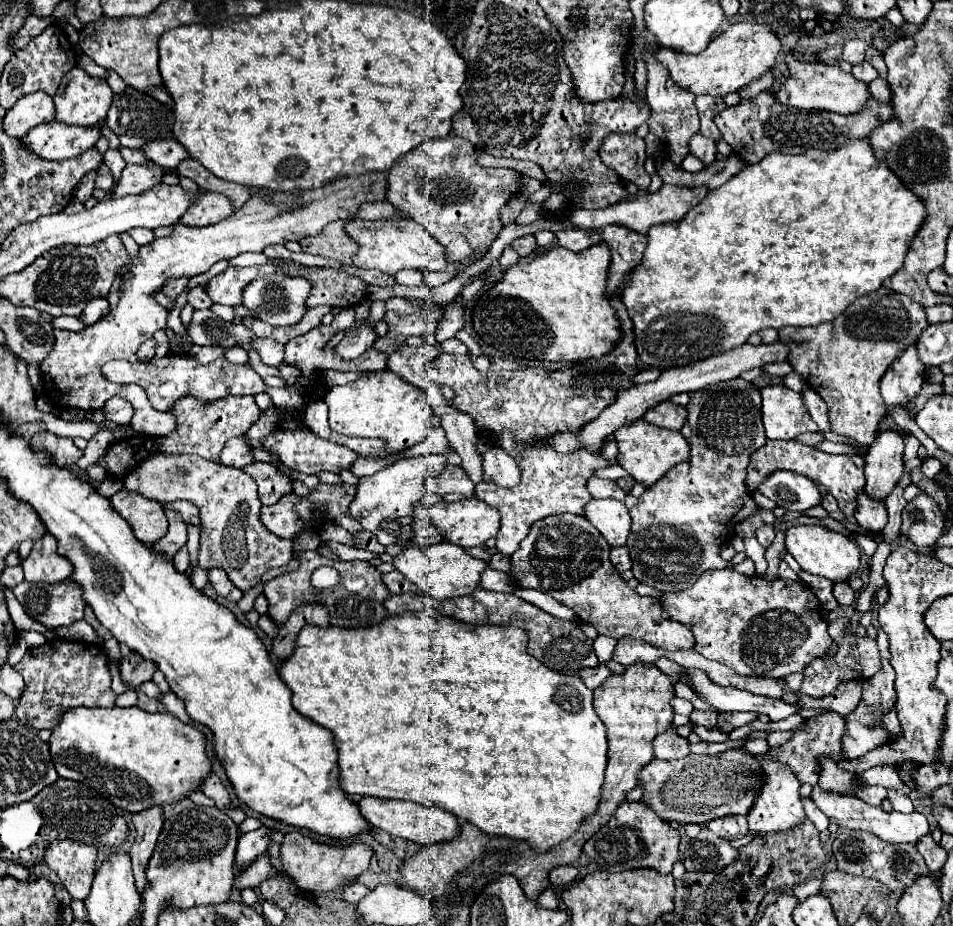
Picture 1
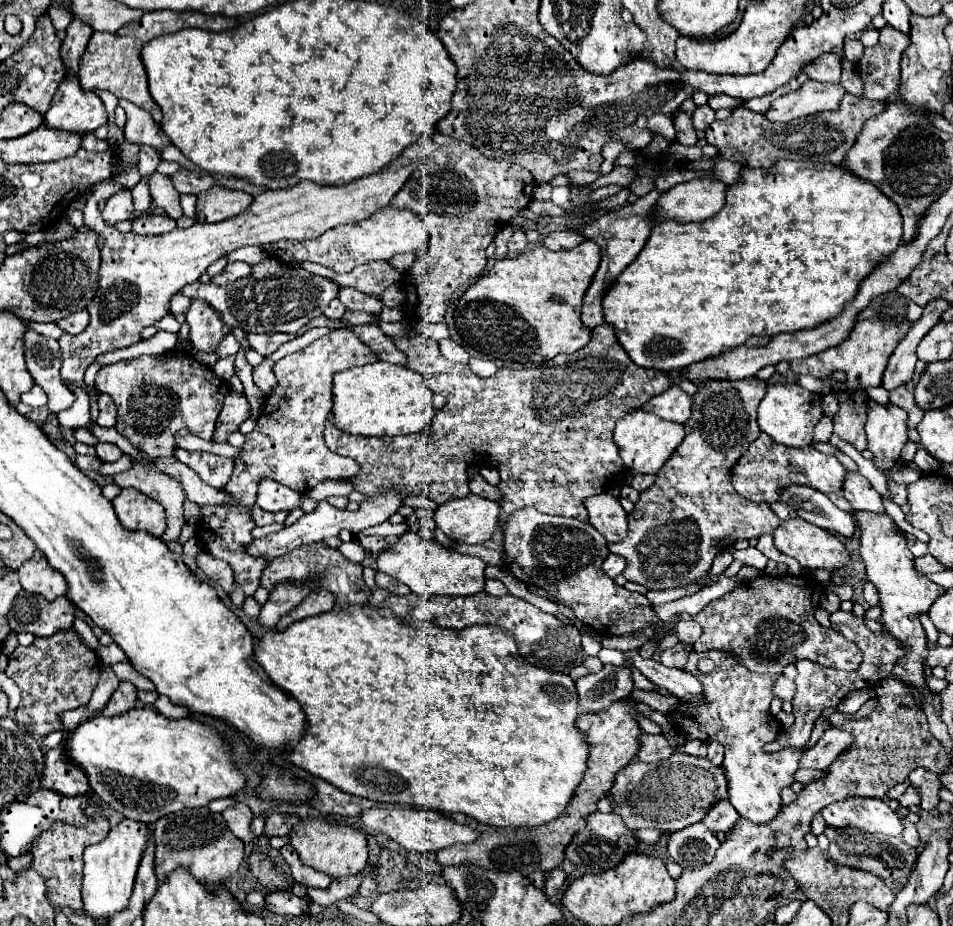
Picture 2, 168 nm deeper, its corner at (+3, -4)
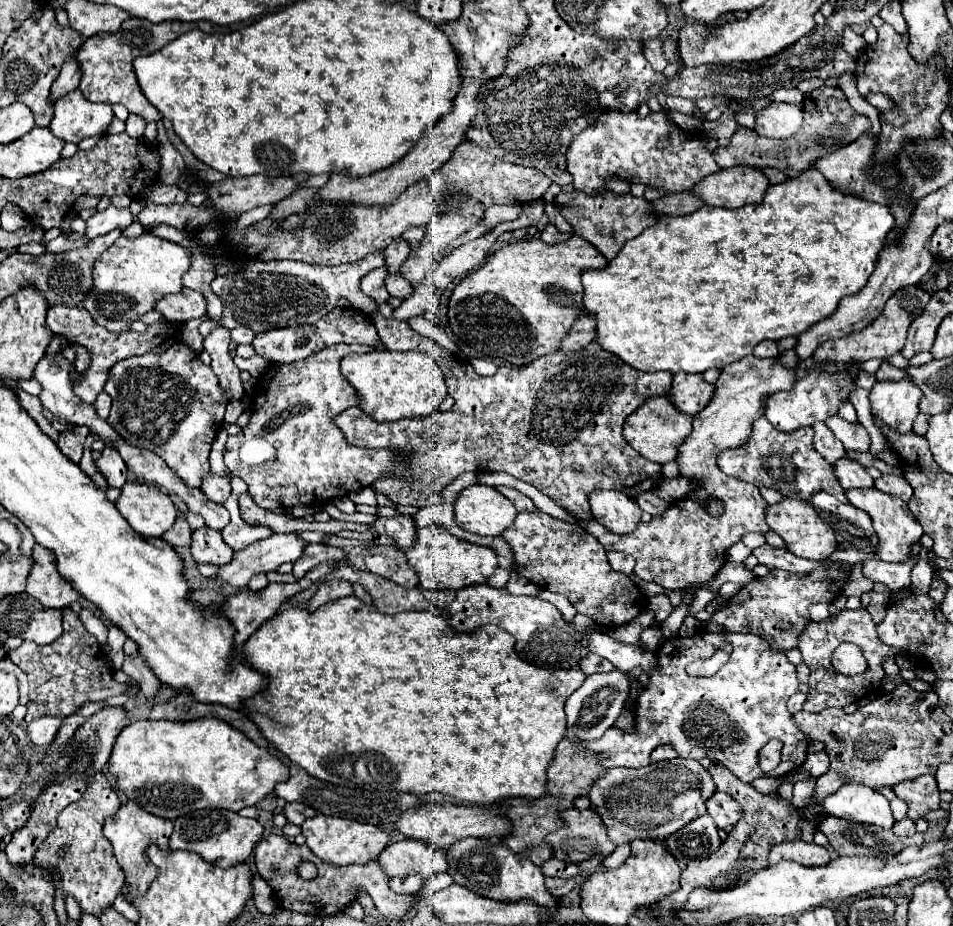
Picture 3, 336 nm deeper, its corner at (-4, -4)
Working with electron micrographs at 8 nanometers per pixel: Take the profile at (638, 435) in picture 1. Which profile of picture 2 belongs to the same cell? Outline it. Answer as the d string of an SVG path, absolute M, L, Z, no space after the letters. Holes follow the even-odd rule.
M640 409L622 417L614 429L614 443L620 449L624 467L630 473L642 473L642 475L656 475L660 471L660 467L672 457L672 453L682 443L682 439L684 439L682 425L670 423L670 421L660 421L656 415L644 413Z

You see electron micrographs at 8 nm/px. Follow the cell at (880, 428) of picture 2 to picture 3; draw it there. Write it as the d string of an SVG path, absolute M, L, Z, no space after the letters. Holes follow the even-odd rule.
M909 375L901 381L875 381L869 395L873 415L881 417L891 429L899 429L899 433L911 431L921 397L923 391Z

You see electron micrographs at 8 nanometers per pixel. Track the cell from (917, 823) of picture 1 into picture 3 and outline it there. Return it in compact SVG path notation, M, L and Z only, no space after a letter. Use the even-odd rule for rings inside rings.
M859 783L843 785L839 791L831 793L823 801L823 807L829 815L847 821L869 823L883 829L891 829L895 823L889 809L889 801L879 791Z

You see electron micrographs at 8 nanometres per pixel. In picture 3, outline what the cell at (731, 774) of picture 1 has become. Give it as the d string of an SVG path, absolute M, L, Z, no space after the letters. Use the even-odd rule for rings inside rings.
M677 757L643 769L609 769L591 785L587 797L591 811L601 817L609 839L615 845L623 845L633 839L667 839L695 817L707 813L705 801L711 793L715 793L711 775L697 761Z

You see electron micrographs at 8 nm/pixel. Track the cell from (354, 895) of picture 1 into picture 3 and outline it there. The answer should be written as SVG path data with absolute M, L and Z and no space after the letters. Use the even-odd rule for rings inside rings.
M409 875L409 877L403 877L403 879L393 877L393 879L389 881L389 885L391 885L391 889L393 889L395 893L405 893L405 895L409 895L409 893L417 893L417 891L423 887L423 877L421 877L421 875Z

